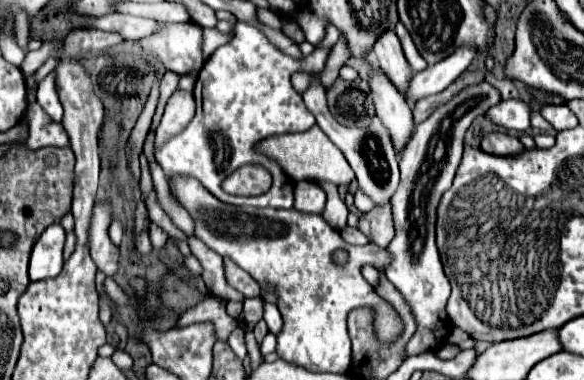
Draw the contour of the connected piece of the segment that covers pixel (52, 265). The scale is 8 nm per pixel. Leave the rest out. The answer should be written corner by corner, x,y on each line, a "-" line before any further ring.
55,223
45,229
45,233
35,241
29,261
29,277
31,281
53,279
57,277
64,265
63,249
66,239
65,230

